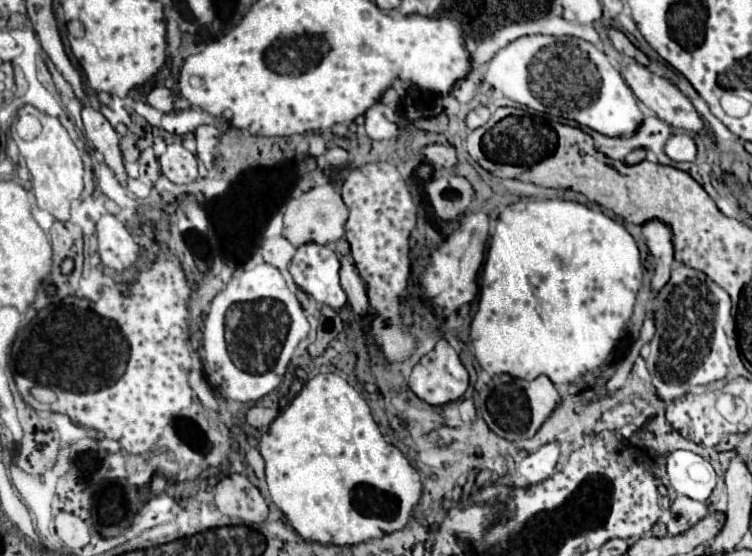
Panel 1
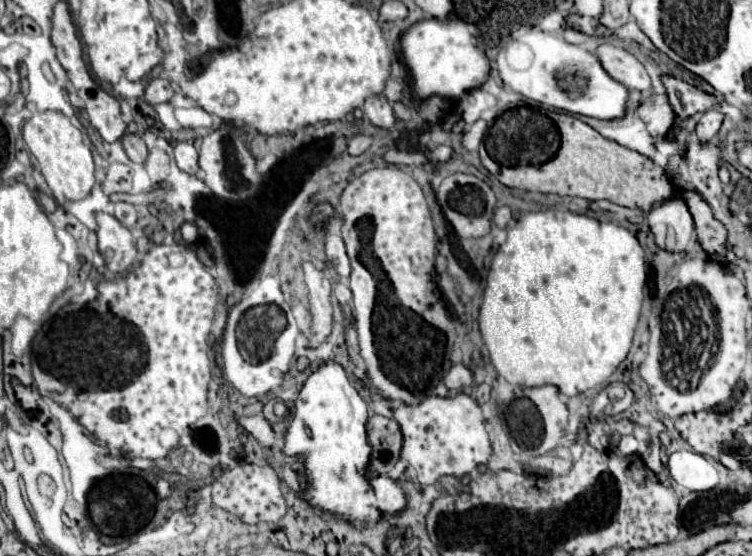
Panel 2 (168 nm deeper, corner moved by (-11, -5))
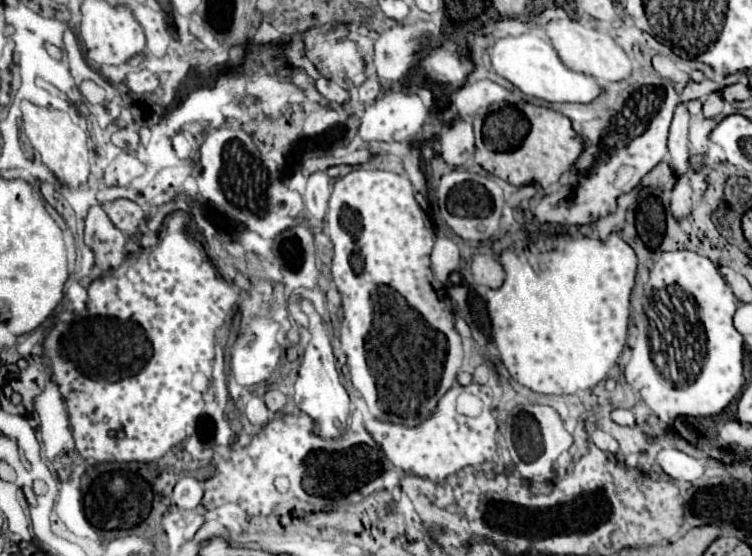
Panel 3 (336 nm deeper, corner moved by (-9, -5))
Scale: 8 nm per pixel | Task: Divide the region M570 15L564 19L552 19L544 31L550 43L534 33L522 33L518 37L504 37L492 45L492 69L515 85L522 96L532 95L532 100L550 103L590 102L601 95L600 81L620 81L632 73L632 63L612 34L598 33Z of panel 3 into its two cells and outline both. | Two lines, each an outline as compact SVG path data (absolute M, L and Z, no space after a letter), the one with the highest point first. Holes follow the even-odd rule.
M572 15L564 17L564 19L552 19L544 27L544 31L546 31L552 47L557 51L562 64L570 71L583 73L598 82L626 79L632 73L632 63L622 47L614 41L615 37L610 33L607 35L598 33L598 31L582 25L576 19L577 17Z
M522 33L518 37L504 37L492 45L492 69L504 79L515 85L516 91L522 91L522 96L532 95L532 100L550 101L550 103L578 103L590 102L601 95L601 85L593 77L575 73L566 68L546 39L534 33Z

